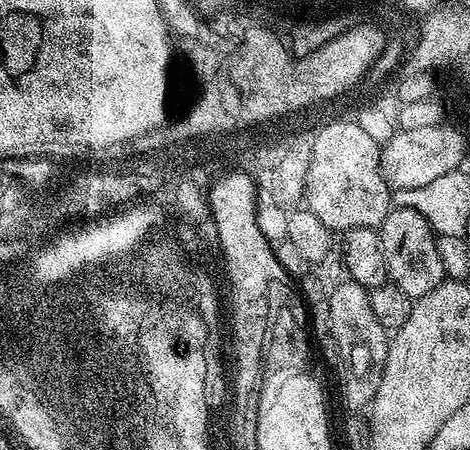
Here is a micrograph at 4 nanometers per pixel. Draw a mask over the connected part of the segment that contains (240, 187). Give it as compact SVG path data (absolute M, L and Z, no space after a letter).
M225 171L220 173L222 176L210 186L209 190L207 188L207 196L213 201L213 207L216 209L217 223L223 224L226 260L230 264L230 281L233 283L233 307L227 312L236 324L237 359L240 365L237 384L241 384L241 396L245 396L245 400L241 400L241 416L245 416L245 420L249 420L249 408L253 408L253 404L249 404L249 400L253 400L253 395L256 393L255 384L258 381L256 355L264 327L265 287L274 273L273 265L267 262L268 253L273 249L273 245L266 238L257 217L256 182L248 171Z

